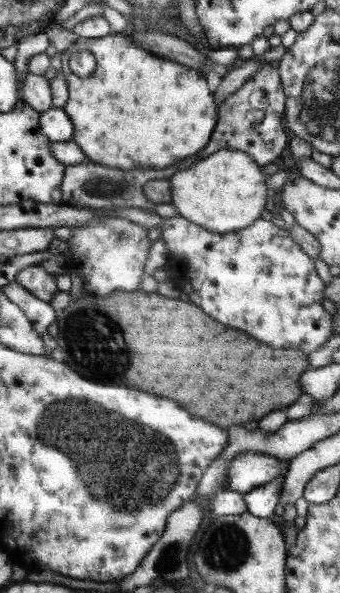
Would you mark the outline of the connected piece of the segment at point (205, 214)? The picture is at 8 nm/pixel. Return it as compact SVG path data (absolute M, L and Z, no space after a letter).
M217 150L209 158L195 162L191 168L177 172L169 180L173 206L178 215L215 233L227 234L251 227L259 220L267 204L267 186L261 165L242 151Z

